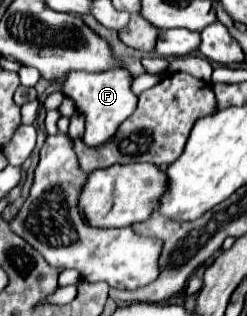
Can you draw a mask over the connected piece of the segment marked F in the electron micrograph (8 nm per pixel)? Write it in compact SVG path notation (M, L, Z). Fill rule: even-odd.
M124 67L106 69L100 73L72 71L68 75L68 79L62 85L62 93L66 97L70 97L72 101L76 101L76 109L80 113L86 113L86 133L82 137L82 141L86 145L96 147L96 145L106 143L106 139L110 139L110 135L114 135L118 125L134 113L138 97L132 93L130 83L132 83L132 75Z

